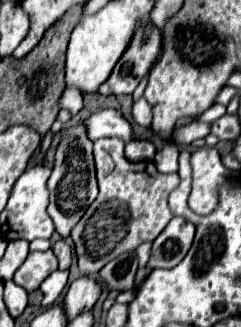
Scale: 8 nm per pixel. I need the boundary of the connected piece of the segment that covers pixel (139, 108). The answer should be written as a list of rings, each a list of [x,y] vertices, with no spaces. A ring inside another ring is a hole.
[[[140,97],[138,101],[134,101],[132,103],[132,118],[134,123],[149,127],[152,123],[152,109],[148,103],[146,103],[146,99],[144,97]]]

